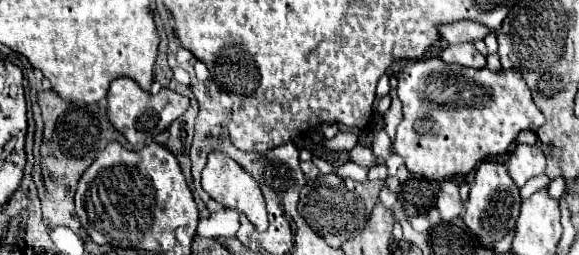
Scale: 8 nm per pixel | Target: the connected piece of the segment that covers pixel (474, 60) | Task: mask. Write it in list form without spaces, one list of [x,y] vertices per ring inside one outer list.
[[[461,43],[461,45],[449,45],[443,49],[441,59],[447,63],[457,63],[463,67],[473,67],[481,69],[487,65],[485,55],[481,55],[473,43]]]

